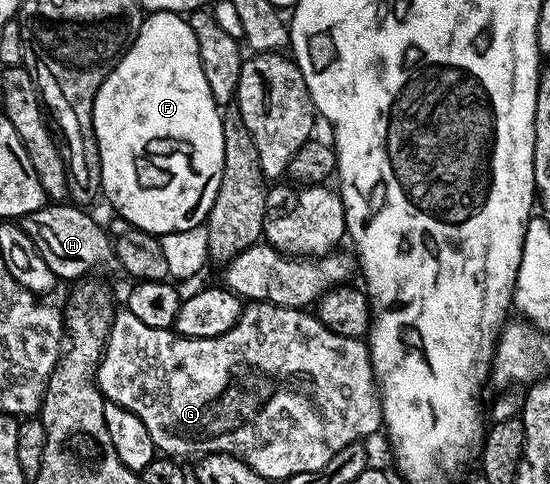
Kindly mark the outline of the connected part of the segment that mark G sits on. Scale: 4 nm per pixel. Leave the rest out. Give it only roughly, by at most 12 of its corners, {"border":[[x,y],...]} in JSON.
{"border":[[252,302],[192,340],[111,317],[96,385],[157,451],[278,396],[330,450],[382,428],[368,345]]}

